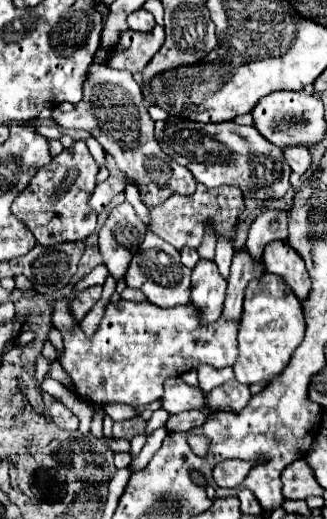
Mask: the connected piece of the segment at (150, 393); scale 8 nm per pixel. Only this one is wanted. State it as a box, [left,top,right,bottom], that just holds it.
[52,265,240,407]

